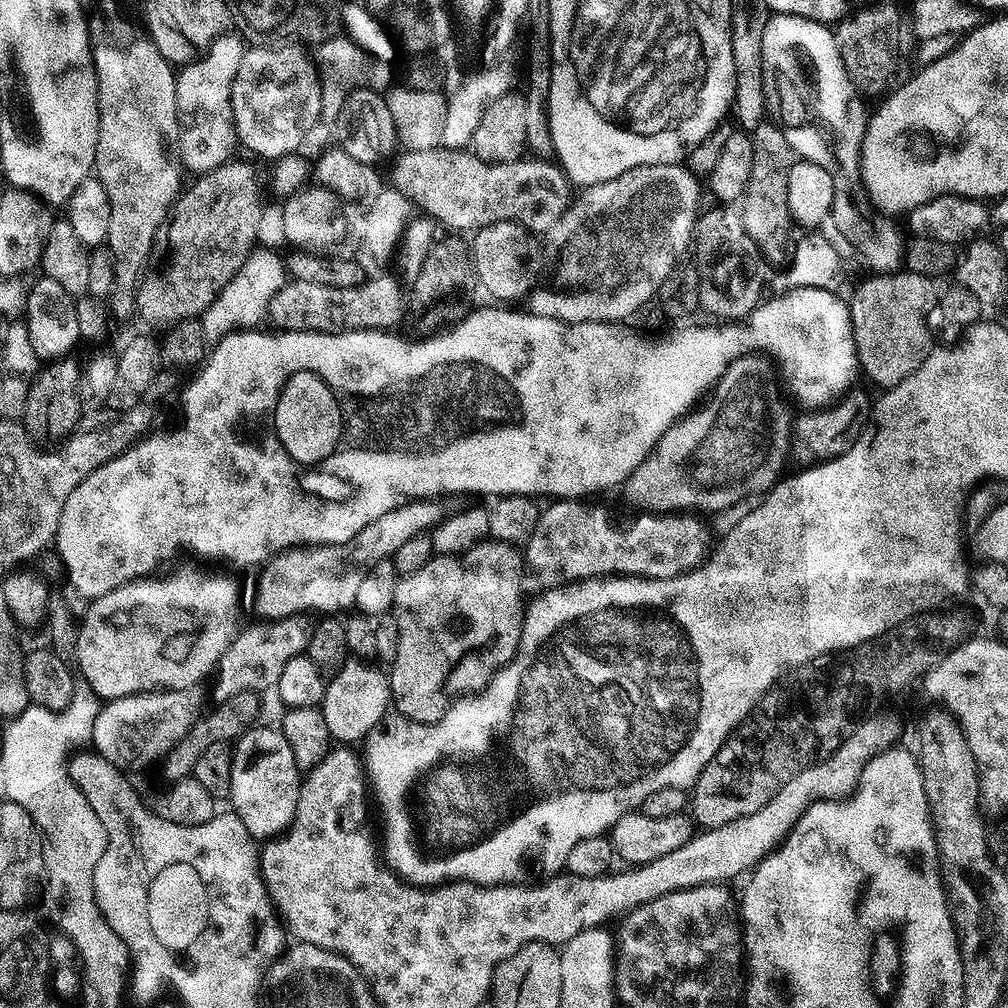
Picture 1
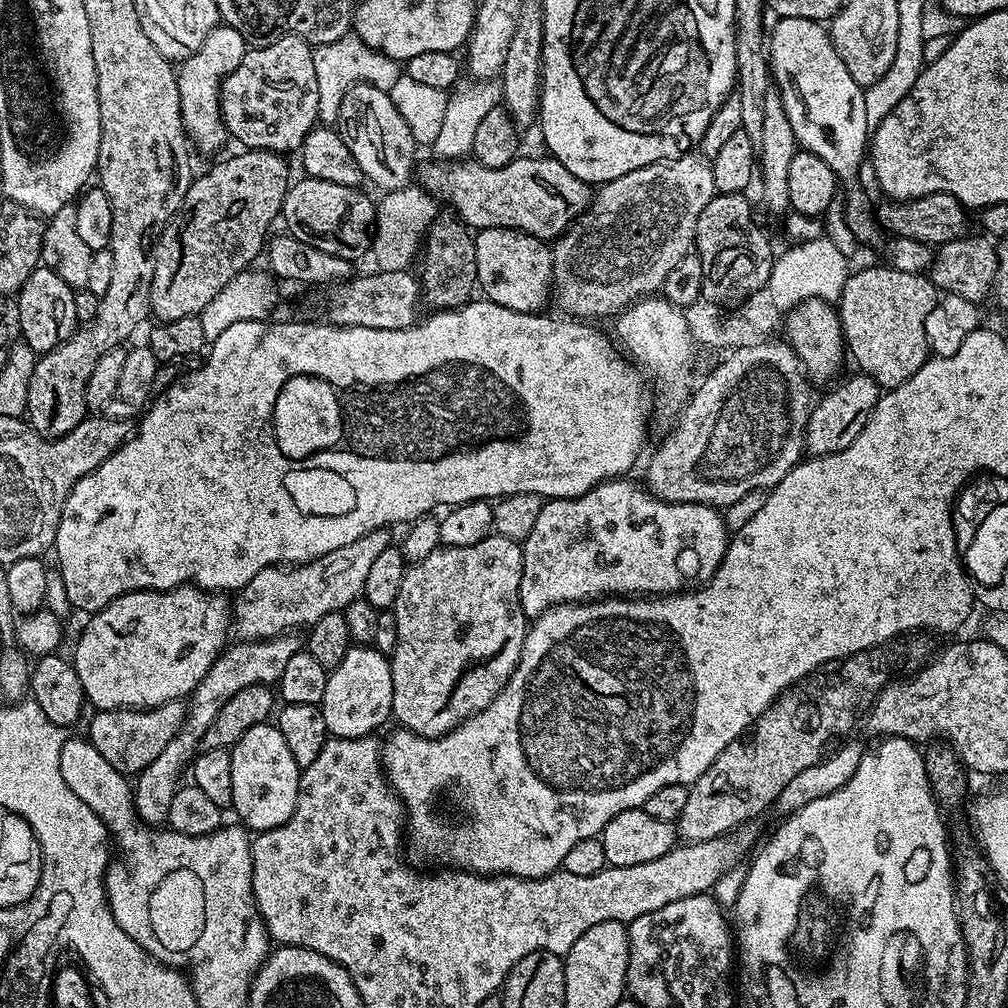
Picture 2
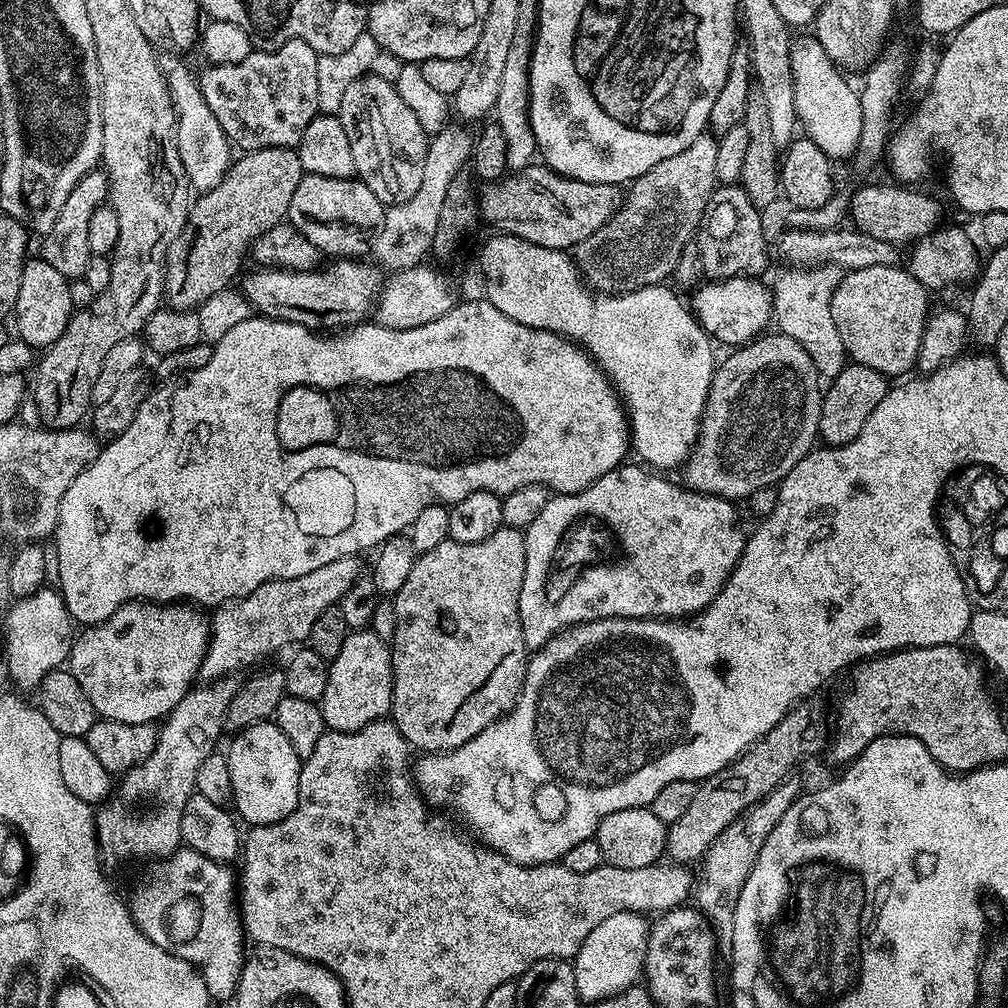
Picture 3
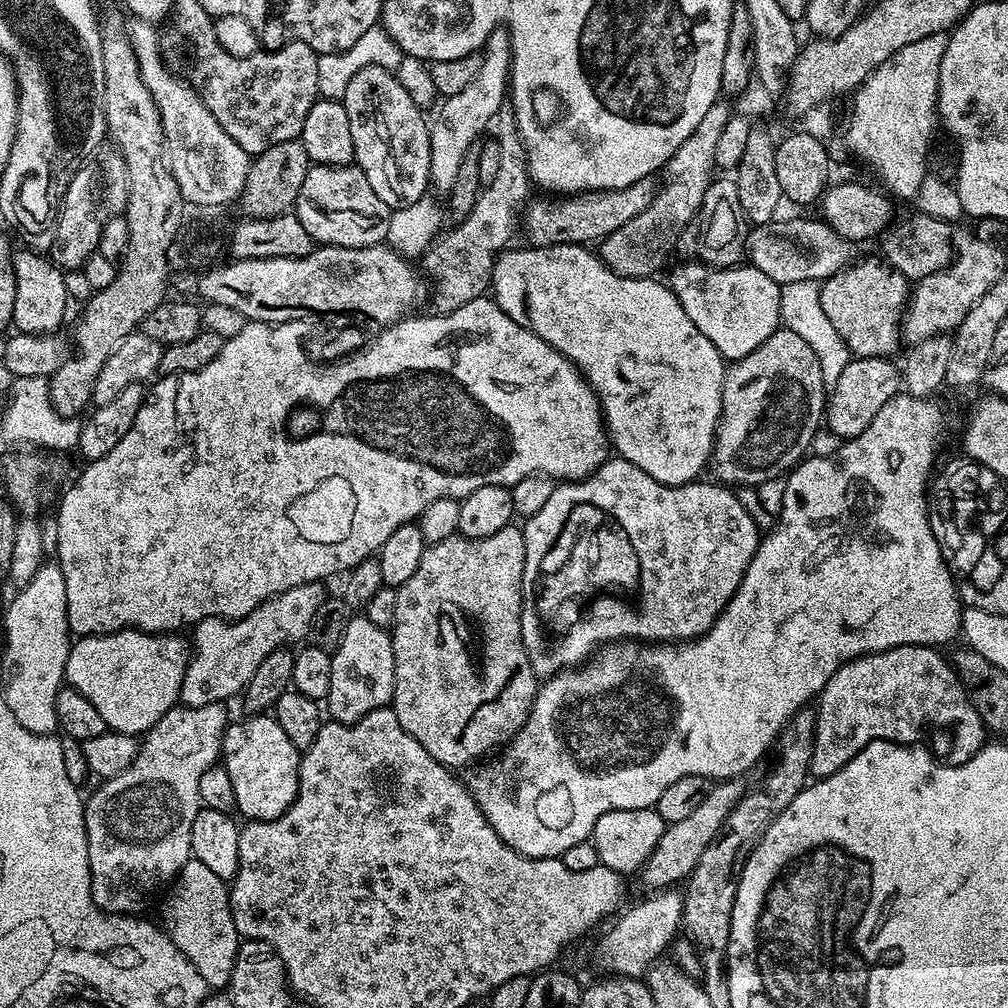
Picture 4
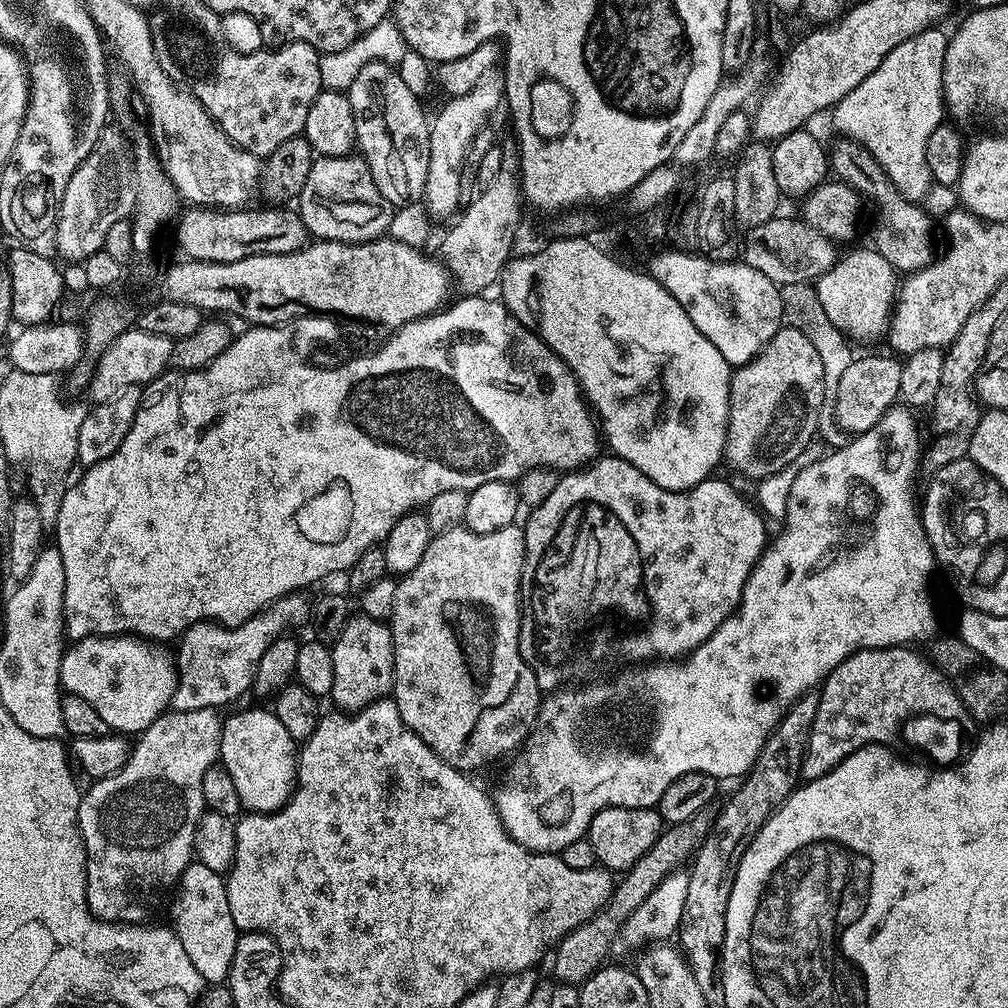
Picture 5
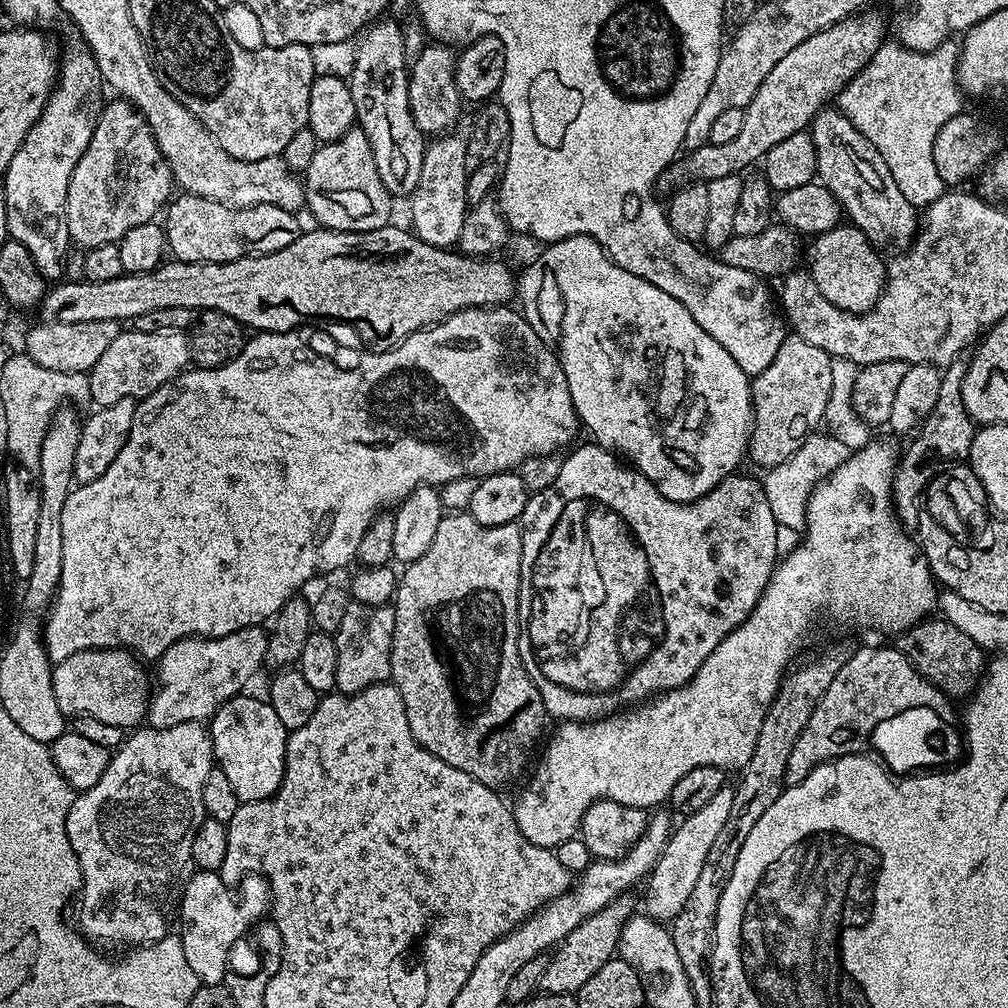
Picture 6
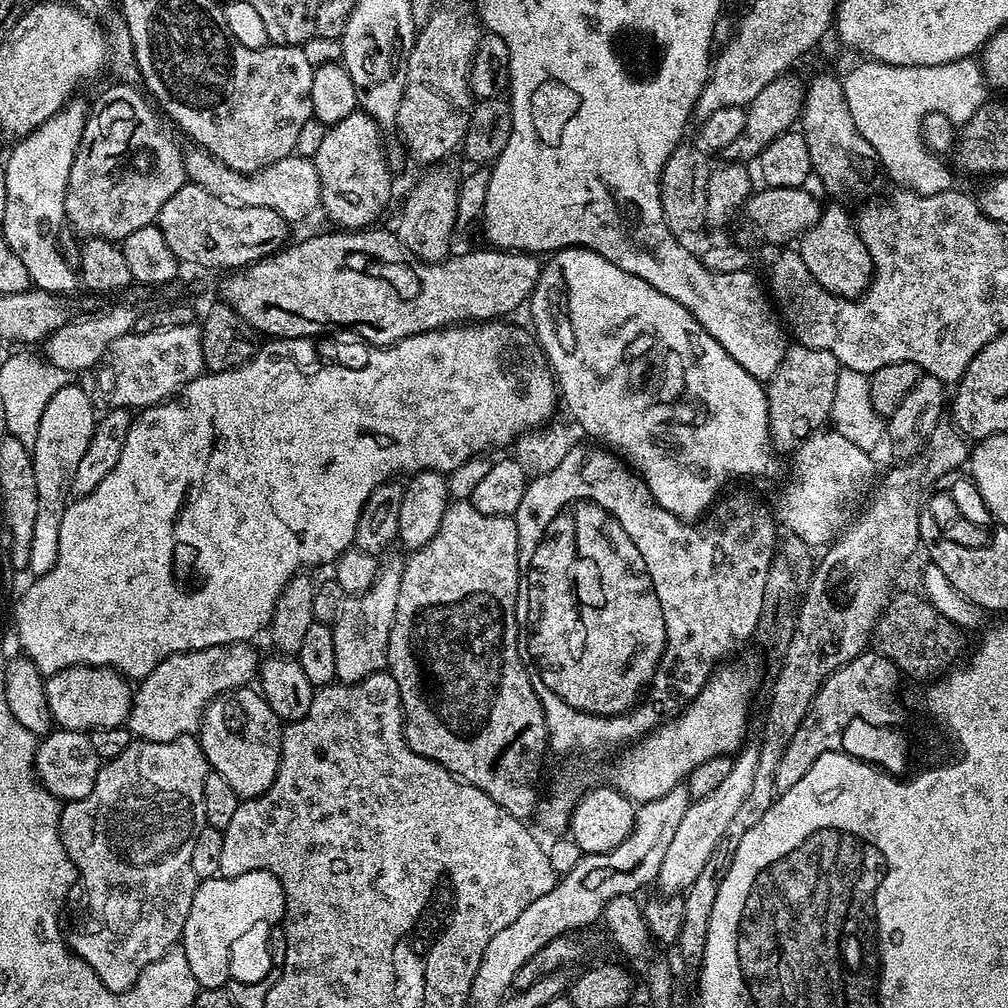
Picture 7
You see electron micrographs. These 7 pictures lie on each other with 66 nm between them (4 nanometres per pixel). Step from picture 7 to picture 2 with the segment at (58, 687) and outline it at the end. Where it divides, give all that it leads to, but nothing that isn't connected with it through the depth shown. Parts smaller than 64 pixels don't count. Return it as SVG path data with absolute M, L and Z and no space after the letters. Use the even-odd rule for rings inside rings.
M195 586L169 588L167 591L141 590L116 596L105 608L91 613L87 617L88 625L76 640L76 653L70 656L87 703L93 704L96 710L111 710L155 706L168 700L191 697L229 643L230 604L220 596L223 595Z

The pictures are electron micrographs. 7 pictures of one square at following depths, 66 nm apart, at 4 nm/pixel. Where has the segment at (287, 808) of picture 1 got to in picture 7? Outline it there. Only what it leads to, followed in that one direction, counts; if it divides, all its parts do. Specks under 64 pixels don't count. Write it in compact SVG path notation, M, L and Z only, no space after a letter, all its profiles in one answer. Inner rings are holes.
M252 686L237 688L235 692L223 692L218 698L214 698L208 703L198 729L198 739L204 756L208 759L209 769L222 774L222 778L226 778L226 783L241 800L253 800L255 796L261 796L266 790L270 790L280 765L281 735L282 721L276 717L274 710L266 707L264 697Z

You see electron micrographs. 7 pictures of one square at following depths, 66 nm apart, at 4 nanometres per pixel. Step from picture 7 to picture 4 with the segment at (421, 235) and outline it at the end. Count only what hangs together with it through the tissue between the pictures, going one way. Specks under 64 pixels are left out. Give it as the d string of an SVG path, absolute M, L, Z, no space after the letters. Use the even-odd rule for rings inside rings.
M502 26L493 27L490 35L485 37L484 44L486 44L486 52L483 51L481 67L475 78L458 94L447 97L441 103L441 106L444 104L436 120L433 119L429 127L431 134L431 174L429 179L433 187L437 187L442 192L448 192L452 188L465 150L480 138L479 135L483 129L485 131L489 127L494 114L505 105L508 96L512 62L512 40L509 38L508 30Z

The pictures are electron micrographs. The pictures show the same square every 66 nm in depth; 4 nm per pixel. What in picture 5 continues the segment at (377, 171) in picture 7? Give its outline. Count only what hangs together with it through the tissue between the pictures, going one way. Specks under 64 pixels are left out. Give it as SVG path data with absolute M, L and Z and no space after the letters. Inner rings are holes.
M359 154L313 159L298 200L298 211L305 228L318 240L365 244L367 240L379 240L392 224L394 206L382 198L382 190L378 190L370 166Z

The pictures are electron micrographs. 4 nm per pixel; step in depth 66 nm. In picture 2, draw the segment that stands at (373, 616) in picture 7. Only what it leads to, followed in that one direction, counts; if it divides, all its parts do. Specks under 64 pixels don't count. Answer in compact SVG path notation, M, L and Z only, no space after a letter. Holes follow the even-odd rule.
M356 644L346 650L346 658L338 662L338 666L328 673L326 694L322 694L319 704L322 718L326 718L329 737L341 740L342 738L362 738L371 736L383 726L392 716L392 703L394 702L394 678L392 677L392 662L385 653L379 652L375 646Z

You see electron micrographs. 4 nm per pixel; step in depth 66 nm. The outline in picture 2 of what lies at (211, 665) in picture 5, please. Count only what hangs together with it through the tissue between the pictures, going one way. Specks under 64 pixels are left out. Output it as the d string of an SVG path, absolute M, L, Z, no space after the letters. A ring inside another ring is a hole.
M384 530L369 532L358 542L342 546L317 560L309 560L292 567L263 568L234 600L234 632L241 641L279 636L285 630L296 630L299 624L310 626L322 614L339 612L354 602L364 591L366 574L374 558L390 546L389 533Z

